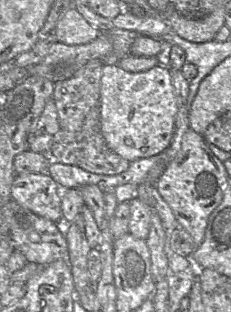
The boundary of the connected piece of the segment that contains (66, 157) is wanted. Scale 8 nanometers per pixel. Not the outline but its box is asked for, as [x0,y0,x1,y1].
[50,103,130,175]

